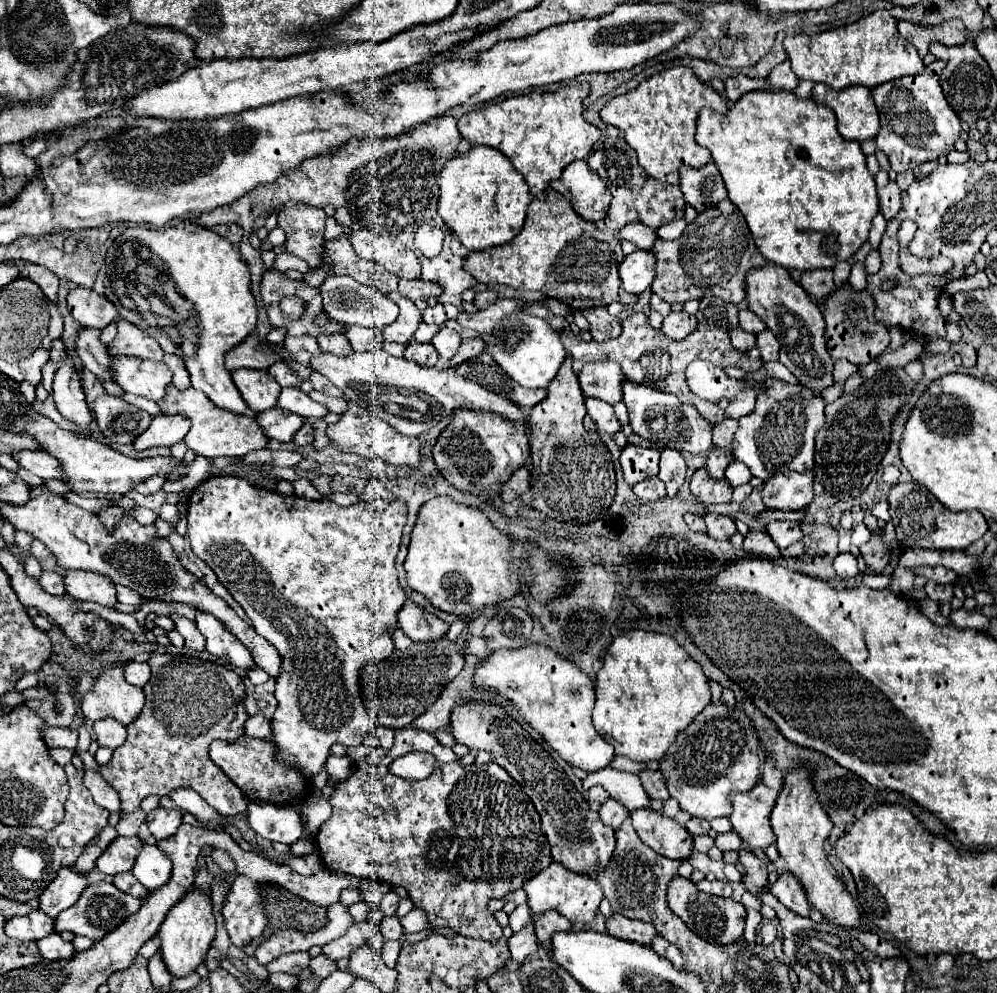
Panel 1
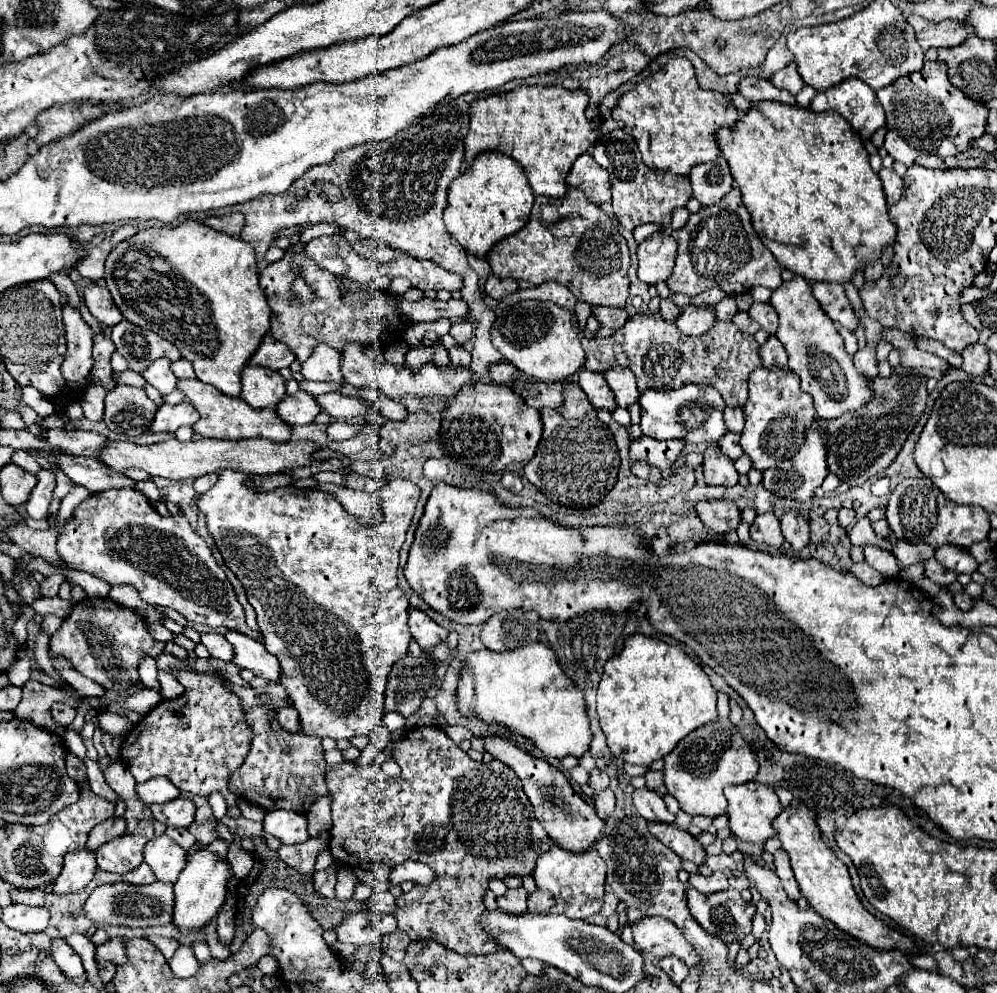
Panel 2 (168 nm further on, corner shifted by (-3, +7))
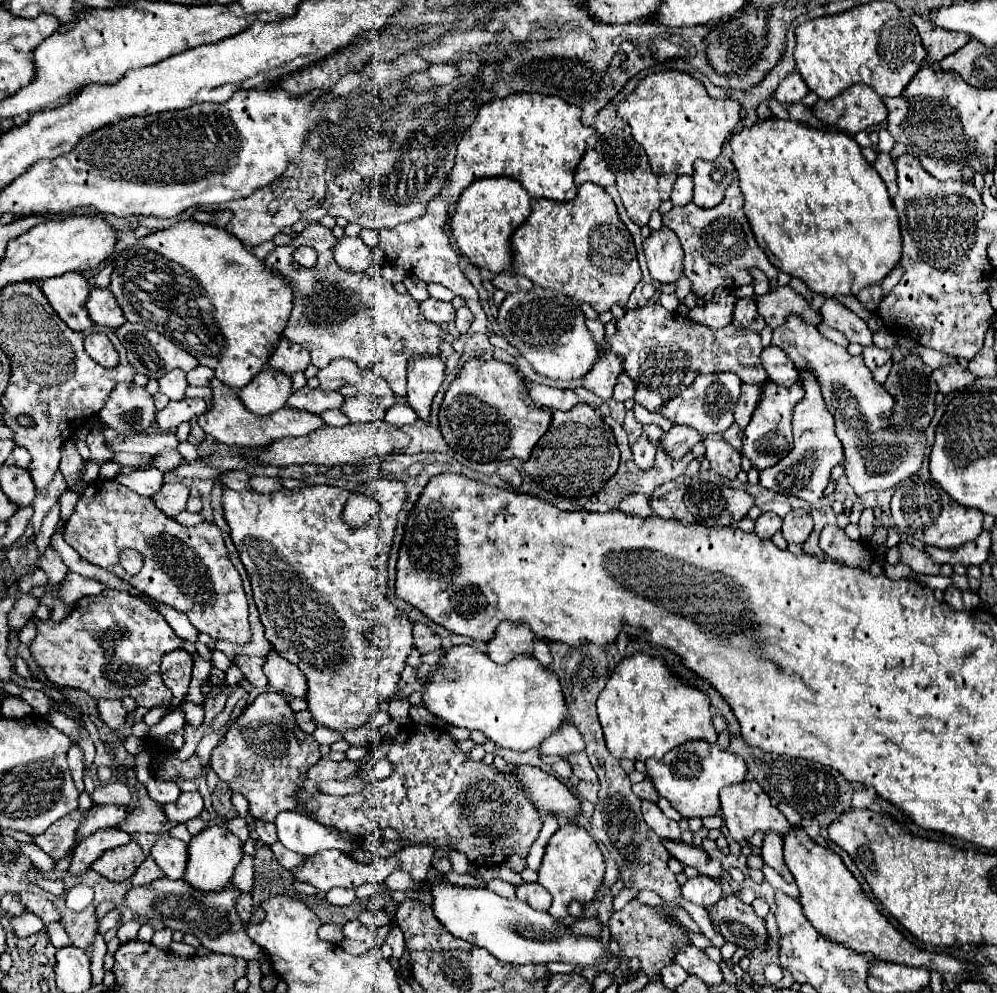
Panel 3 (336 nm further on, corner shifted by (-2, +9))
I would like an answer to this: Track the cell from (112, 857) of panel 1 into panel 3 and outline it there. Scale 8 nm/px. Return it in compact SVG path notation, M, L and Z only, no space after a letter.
M131 842L125 846L117 846L113 850L103 852L93 864L91 870L95 870L97 874L101 874L103 878L111 880L111 882L123 882L129 880L135 870L141 866L141 862L145 860L141 848Z

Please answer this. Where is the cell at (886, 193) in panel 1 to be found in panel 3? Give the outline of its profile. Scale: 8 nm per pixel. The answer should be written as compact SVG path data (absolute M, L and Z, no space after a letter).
M879 152L877 160L873 162L873 168L885 180L887 190L889 190L889 196L893 198L897 194L897 172L895 172L895 164L893 164L889 152Z

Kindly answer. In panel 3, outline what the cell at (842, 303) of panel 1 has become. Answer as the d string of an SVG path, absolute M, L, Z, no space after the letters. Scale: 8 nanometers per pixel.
M959 364L943 366L943 368L939 368L939 370L933 370L933 378L937 380L941 394L949 394L949 392L953 392L953 390L971 386L973 382L977 380L967 368L959 366Z

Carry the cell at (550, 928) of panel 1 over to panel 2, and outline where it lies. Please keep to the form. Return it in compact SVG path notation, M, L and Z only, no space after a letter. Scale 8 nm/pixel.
M536 890L534 894L528 896L528 910L532 914L548 914L550 908L554 906L554 898L550 892L542 892L542 890Z

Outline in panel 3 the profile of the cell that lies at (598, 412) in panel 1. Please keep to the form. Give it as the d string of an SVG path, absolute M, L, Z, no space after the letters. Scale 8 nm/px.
M605 352L599 362L591 368L589 376L585 376L583 386L603 400L609 400L613 396L613 388L617 382L617 376L623 372L623 358L615 352Z

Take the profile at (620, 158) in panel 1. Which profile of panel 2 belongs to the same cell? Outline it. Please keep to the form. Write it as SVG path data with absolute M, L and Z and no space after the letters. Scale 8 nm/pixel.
M614 130L600 138L592 152L594 160L610 172L612 180L612 208L620 226L626 230L634 230L640 224L660 224L670 226L672 212L680 206L686 206L692 198L690 180L686 176L670 174L670 172L654 172L644 166L636 140L626 130Z

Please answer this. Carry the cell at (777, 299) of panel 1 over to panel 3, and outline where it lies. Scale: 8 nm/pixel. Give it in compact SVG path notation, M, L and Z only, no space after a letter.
M789 316L787 324L773 330L773 344L785 350L797 364L797 370L813 368L813 372L817 372L823 400L835 418L835 430L843 442L845 474L857 494L895 488L899 482L921 470L927 448L925 434L917 430L901 434L891 428L889 416L893 414L895 400L873 380L871 370L863 364L861 356L849 356L843 346L823 338L817 326L805 324L803 320L797 320L797 316Z

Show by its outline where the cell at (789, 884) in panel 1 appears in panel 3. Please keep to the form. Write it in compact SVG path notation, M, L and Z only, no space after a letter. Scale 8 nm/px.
M775 832L765 834L763 846L761 846L761 858L767 866L777 870L787 882L793 882L793 876L783 860L783 836L781 834L775 834Z

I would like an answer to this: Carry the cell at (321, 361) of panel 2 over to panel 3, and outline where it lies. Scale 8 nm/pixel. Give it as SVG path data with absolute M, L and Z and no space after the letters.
M331 360L329 366L325 366L323 370L319 370L317 374L321 388L325 390L337 390L345 384L349 386L359 386L361 384L361 370L357 368L357 364L353 364L351 360Z

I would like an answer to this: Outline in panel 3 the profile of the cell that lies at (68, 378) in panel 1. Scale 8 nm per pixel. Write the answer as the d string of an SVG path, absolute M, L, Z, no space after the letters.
M69 272L59 278L41 280L41 290L51 308L71 330L87 330L93 326L85 308L91 286L81 272Z

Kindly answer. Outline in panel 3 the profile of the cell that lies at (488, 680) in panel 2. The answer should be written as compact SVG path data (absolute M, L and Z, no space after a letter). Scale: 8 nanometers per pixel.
M453 646L443 652L439 664L435 666L435 672L423 686L423 706L451 726L479 730L497 746L511 750L539 748L539 744L569 718L555 672L543 668L537 658L521 656L521 660L511 660L509 664L499 666L489 660L487 654L475 650L473 646Z

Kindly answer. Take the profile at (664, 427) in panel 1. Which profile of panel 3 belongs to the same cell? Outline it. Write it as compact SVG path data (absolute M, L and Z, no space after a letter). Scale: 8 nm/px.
M721 372L721 374L697 376L697 380L689 388L685 388L677 398L665 404L661 414L667 416L673 424L693 426L697 432L701 432L701 436L707 436L713 432L721 434L733 424L733 412L739 396L741 396L741 378L737 374Z

